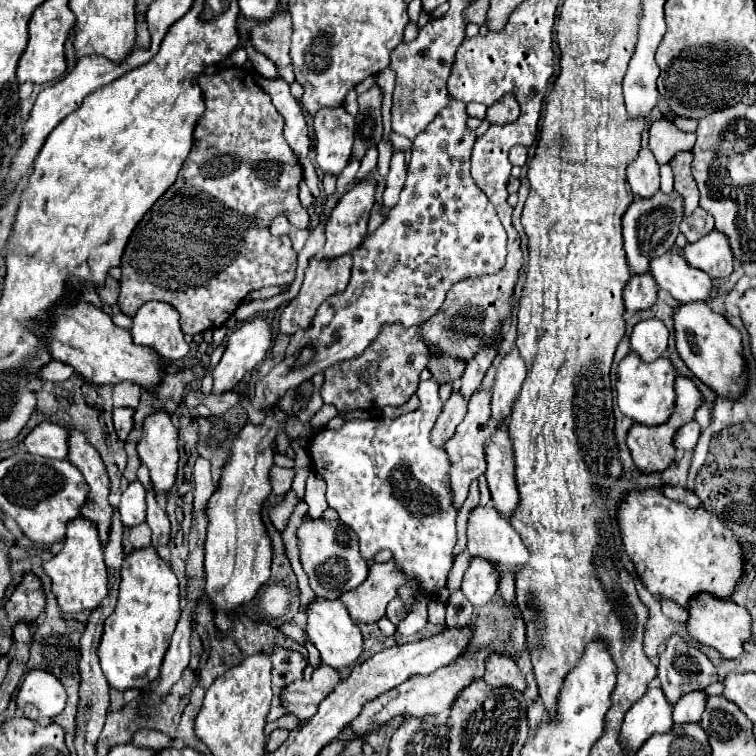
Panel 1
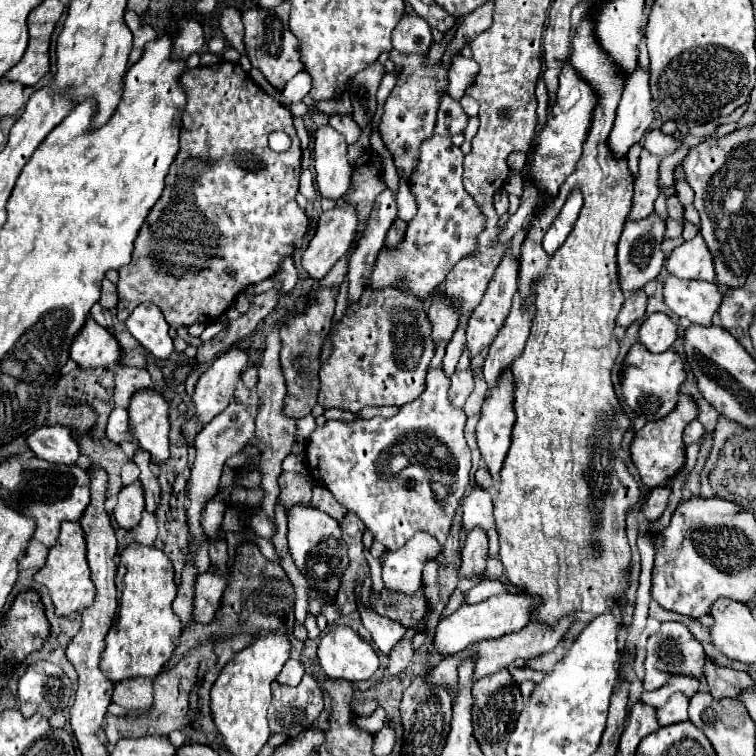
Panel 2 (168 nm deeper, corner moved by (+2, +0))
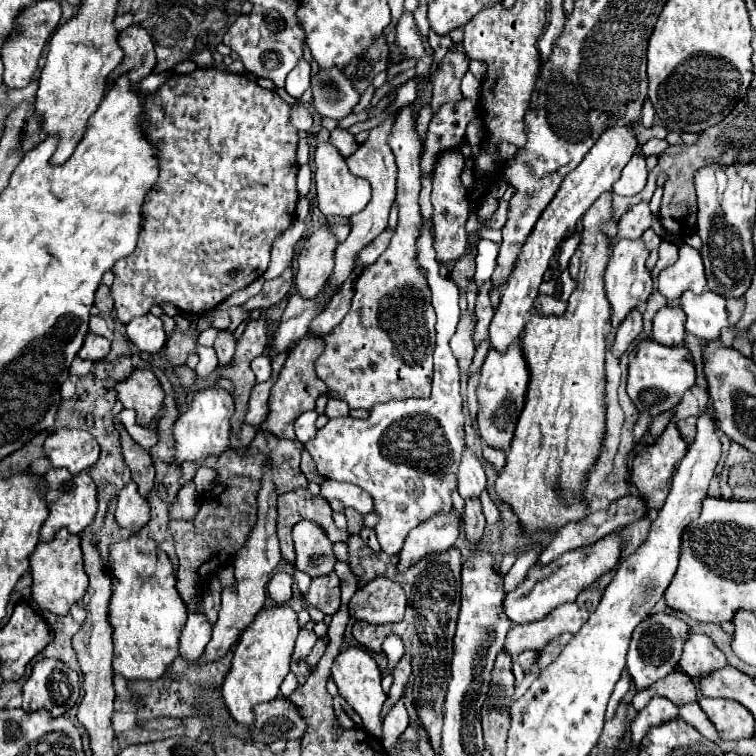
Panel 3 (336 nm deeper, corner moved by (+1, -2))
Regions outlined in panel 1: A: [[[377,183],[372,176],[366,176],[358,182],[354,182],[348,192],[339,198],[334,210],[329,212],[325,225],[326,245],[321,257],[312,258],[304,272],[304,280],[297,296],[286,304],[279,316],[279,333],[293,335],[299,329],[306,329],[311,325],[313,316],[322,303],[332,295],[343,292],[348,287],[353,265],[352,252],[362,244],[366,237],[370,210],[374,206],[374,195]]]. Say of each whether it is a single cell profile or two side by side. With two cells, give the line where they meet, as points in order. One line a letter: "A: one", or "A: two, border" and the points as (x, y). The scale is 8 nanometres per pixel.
A: two, border (350, 253), (337, 255), (334, 258), (324, 258), (321, 256)

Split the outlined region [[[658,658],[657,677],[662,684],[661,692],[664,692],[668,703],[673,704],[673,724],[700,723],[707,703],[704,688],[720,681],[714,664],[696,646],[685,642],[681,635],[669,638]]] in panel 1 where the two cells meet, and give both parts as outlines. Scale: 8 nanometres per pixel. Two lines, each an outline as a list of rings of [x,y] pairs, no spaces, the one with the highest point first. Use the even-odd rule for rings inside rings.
[[[673,635],[669,638],[666,641],[666,646],[661,649],[658,658],[660,660],[658,660],[657,677],[662,684],[661,692],[664,692],[669,704],[676,704],[677,701],[680,701],[680,697],[686,695],[687,692],[704,691],[706,686],[720,681],[712,661],[696,646],[685,642],[681,635]]]
[[[705,691],[687,692],[686,695],[680,697],[680,701],[673,705],[673,724],[700,723],[706,703]]]

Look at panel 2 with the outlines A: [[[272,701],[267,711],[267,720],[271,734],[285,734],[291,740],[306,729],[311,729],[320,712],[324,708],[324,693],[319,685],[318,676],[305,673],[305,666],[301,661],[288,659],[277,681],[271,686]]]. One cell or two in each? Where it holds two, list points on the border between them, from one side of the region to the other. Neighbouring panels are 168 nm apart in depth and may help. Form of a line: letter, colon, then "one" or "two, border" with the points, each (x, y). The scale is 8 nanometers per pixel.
A: two, border (305, 673), (294, 686), (284, 685), (277, 681)

